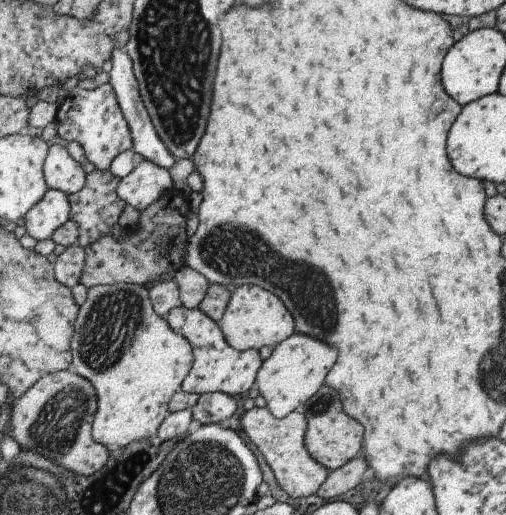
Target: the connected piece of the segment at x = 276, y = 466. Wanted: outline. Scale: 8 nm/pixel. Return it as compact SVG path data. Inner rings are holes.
M254 406L245 411L239 422L241 429L246 433L246 438L248 438L248 440L250 440L250 442L256 446L258 452L262 454L266 464L268 464L268 466L271 468L278 486L284 490L288 496L291 496L292 498L302 498L302 496L310 496L310 494L315 494L318 487L321 485L321 482L324 482L324 479L329 475L329 471L326 470L321 464L318 464L304 448L303 434L307 422L301 409L290 411L286 416L277 419L275 416L272 416L271 412L268 412L268 409L265 406Z

